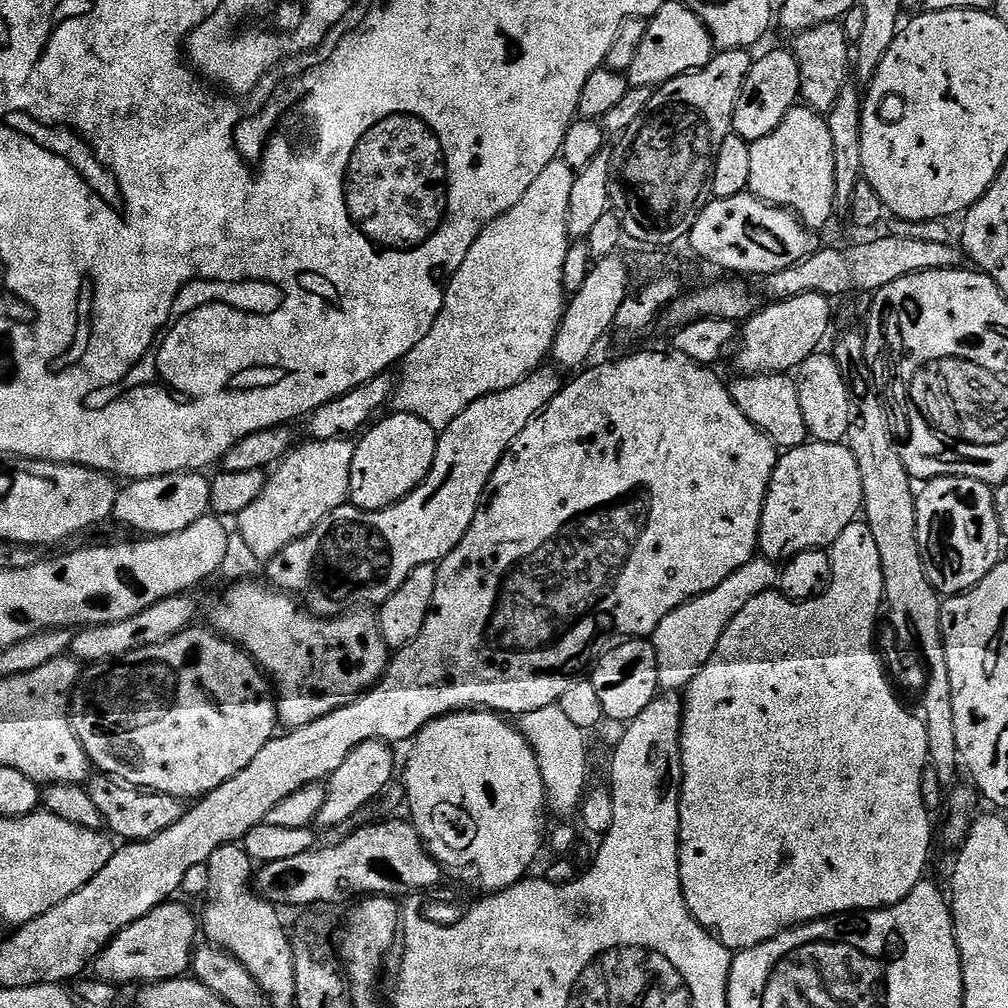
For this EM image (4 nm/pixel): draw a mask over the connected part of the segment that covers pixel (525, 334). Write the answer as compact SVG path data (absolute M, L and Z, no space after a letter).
M557 158L538 174L530 190L526 190L506 214L490 222L478 234L474 246L470 246L470 254L466 254L466 262L458 266L444 289L442 310L434 326L430 326L430 334L426 334L402 361L400 380L398 376L390 401L392 412L414 414L430 427L442 430L450 426L462 410L478 402L478 398L518 386L518 382L549 359L566 307L562 266L566 263L570 243L568 211L570 190L575 181L572 167L563 158Z

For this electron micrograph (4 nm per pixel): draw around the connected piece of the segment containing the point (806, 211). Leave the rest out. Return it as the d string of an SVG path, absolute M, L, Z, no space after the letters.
M797 106L791 108L786 114L786 118L782 118L782 122L778 126L778 130L774 130L770 134L766 134L766 138L758 138L750 143L750 182L748 183L748 192L757 196L760 200L765 200L768 204L775 204L777 208L786 208L790 212L794 212L796 217L803 222L805 228L813 230L821 230L831 222L832 216L836 212L836 187L834 186L834 142L830 138L830 126L827 119L821 113L816 112L813 108L807 106Z

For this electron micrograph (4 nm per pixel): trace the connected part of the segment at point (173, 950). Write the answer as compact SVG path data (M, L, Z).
M176 903L159 904L146 918L138 918L138 922L123 928L96 957L95 975L117 986L143 986L181 979L191 969L192 953L198 944L198 916L186 905Z

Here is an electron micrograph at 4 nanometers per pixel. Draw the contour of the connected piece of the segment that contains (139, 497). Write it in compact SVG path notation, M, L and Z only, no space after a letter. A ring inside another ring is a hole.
M175 472L149 480L133 480L117 491L112 516L117 525L128 530L133 528L136 531L133 533L145 537L169 536L186 530L186 526L194 526L198 518L209 515L211 489L209 477L200 472Z

